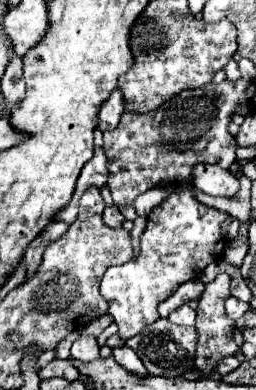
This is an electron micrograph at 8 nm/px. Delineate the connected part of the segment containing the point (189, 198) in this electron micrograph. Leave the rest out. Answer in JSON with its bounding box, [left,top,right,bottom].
[100,184,226,338]

